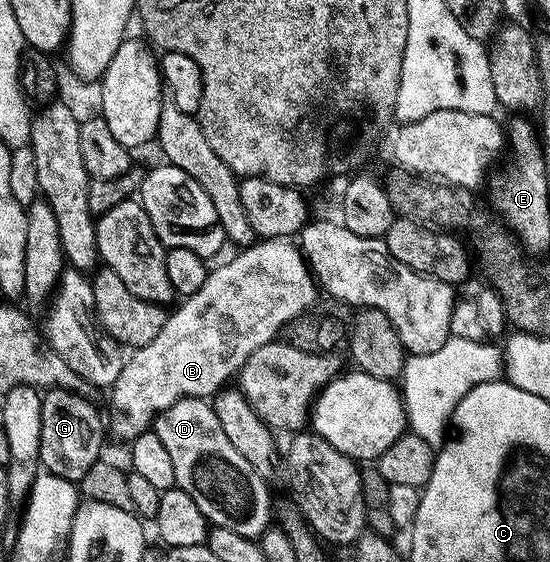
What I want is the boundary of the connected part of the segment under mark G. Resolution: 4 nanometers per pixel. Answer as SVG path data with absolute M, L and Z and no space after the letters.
M52 387L42 396L39 463L46 474L78 481L89 473L89 465L101 458L105 419L91 401L88 396L60 387Z

